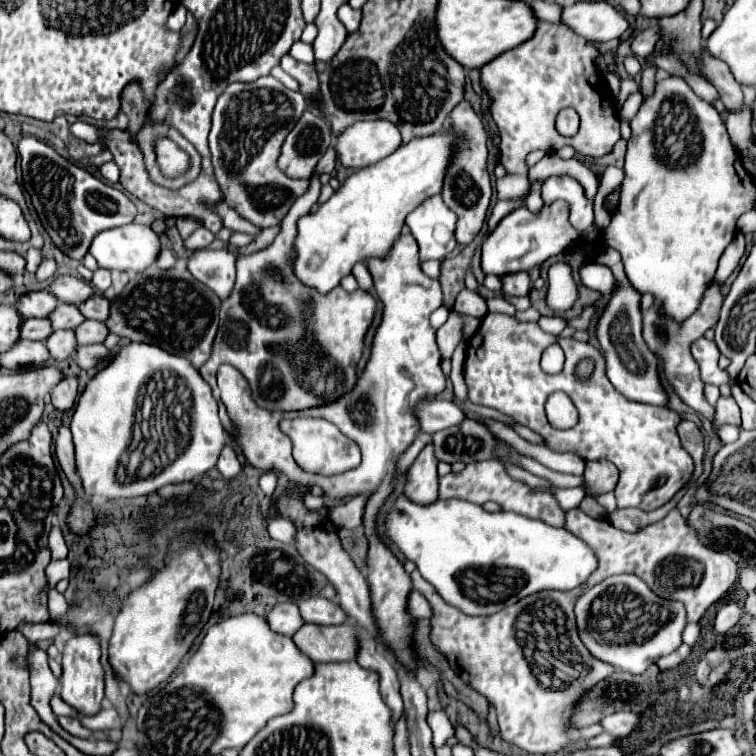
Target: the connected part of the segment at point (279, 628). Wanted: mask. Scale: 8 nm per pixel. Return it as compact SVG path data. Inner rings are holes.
M279 603L279 605L275 605L265 615L265 621L267 621L267 625L269 625L269 629L273 633L287 635L287 637L291 637L303 625L303 619L299 619L299 609L295 607L295 603Z

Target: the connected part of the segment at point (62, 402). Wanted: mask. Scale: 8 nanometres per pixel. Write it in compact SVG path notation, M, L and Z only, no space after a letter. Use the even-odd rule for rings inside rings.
M67 377L63 383L59 383L53 393L51 393L51 403L55 409L59 411L67 411L73 407L75 403L75 395L77 395L77 379L75 377Z

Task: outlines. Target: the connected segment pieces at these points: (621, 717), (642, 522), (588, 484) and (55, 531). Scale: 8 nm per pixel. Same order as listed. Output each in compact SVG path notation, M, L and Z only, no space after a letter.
M619 711L619 713L607 715L605 719L599 721L599 725L601 725L607 733L611 733L611 735L615 735L615 737L625 737L625 735L629 735L629 733L633 731L635 723L637 723L637 715L635 715L635 713L627 713L627 711Z
M682 489L663 507L653 509L653 511L641 511L641 509L617 509L609 521L615 527L621 527L623 531L639 531L641 527L655 523L659 519L663 519L663 515L667 515L671 509L674 509L679 500L687 493L689 489Z
M591 461L585 465L583 489L585 495L597 497L613 491L619 479L619 470L609 461Z
M53 527L49 533L49 549L51 549L51 559L67 557L67 545L65 545L65 539L63 539L63 533L59 527Z

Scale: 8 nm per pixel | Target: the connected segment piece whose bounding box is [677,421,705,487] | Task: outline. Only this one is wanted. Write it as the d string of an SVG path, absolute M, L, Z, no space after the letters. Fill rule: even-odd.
M681 421L681 423L677 425L677 435L679 435L679 439L681 439L683 449L687 449L687 453L689 453L689 455L693 457L693 461L695 461L692 487L697 484L697 480L703 472L702 460L703 453L705 453L705 449L703 449L703 435L701 435L701 431L697 429L697 425L691 423L691 421Z

